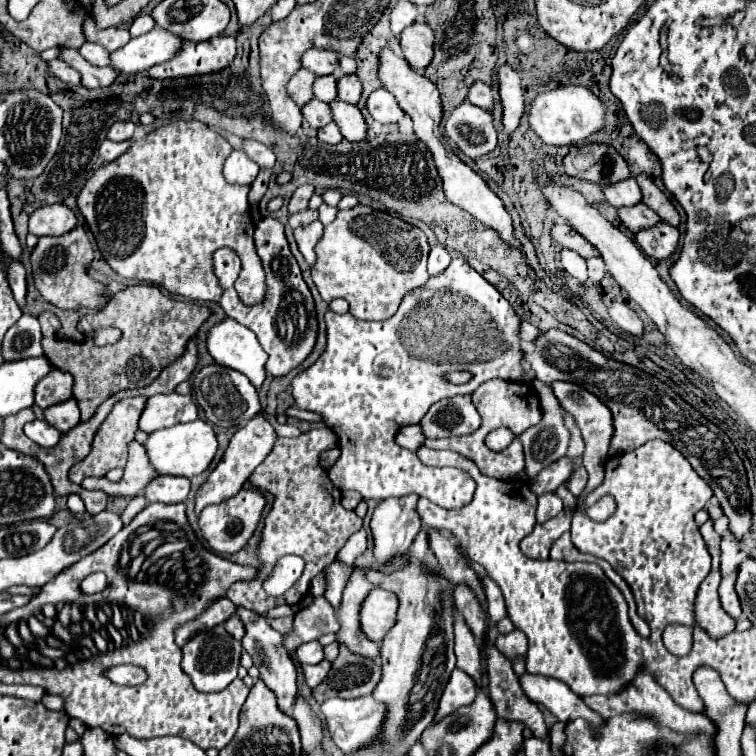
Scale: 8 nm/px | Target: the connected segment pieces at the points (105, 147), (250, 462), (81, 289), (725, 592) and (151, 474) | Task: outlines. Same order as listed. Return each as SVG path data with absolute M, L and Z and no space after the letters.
M104 140L100 146L100 156L104 162L112 162L114 158L118 158L120 154L124 154L130 148L132 142L112 142L112 140Z
M264 416L252 418L244 428L240 428L232 436L230 446L228 446L222 462L216 466L216 470L210 474L210 478L200 486L200 490L196 494L196 514L200 514L200 510L204 510L204 506L208 506L208 504L222 502L224 498L236 494L236 490L240 490L244 486L244 482L250 478L254 468L258 464L262 464L264 458L270 454L270 450L274 448L276 438L278 438L278 434L276 434L274 426Z
M76 226L64 236L40 238L30 260L32 260L36 288L50 304L62 310L76 310L80 306L94 308L98 312L104 310L110 298L110 290L104 282L98 282L92 276L88 276L88 266L94 260L94 250L92 250L90 238L86 236L84 226Z
M734 570L734 572L728 574L728 576L724 576L722 582L720 582L720 588L718 588L718 592L720 592L720 600L722 600L722 608L724 608L734 620L740 618L740 614L742 614L740 600L738 600L738 594L736 594L736 590L734 590L736 574L738 574L738 570Z
M134 442L130 446L128 464L124 470L124 478L120 482L110 482L110 480L106 480L106 477L88 477L82 482L82 486L88 490L104 490L108 496L134 498L148 486L146 482L154 480L156 476L158 476L158 472L148 462L148 454L146 454L144 446Z

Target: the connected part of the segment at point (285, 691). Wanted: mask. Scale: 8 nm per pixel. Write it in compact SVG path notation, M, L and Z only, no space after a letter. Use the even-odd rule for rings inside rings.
M240 606L236 610L236 614L242 618L242 622L246 626L246 636L242 640L244 650L252 656L254 666L260 670L260 680L274 692L274 696L278 700L278 710L290 716L292 706L294 706L294 696L296 696L296 666L292 664L290 654L284 648L282 636L276 634L276 630L270 628L270 624L268 624L268 620L264 616L254 614L252 610L246 610L246 608Z

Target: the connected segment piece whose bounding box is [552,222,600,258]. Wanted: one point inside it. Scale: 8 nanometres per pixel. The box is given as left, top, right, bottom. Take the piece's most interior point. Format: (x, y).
(566, 236)

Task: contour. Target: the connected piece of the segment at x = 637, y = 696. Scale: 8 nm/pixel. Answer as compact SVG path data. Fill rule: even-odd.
M640 670L636 674L636 678L620 692L620 694L606 694L606 696L586 696L584 702L594 710L598 712L604 720L620 714L620 712L644 712L644 714L654 714L658 718L660 724L676 730L676 732L708 732L710 736L716 736L716 728L714 724L704 716L704 714L698 714L698 712L690 712L690 710L684 710L682 706L678 706L670 694L654 680L652 674L648 674L646 670Z

